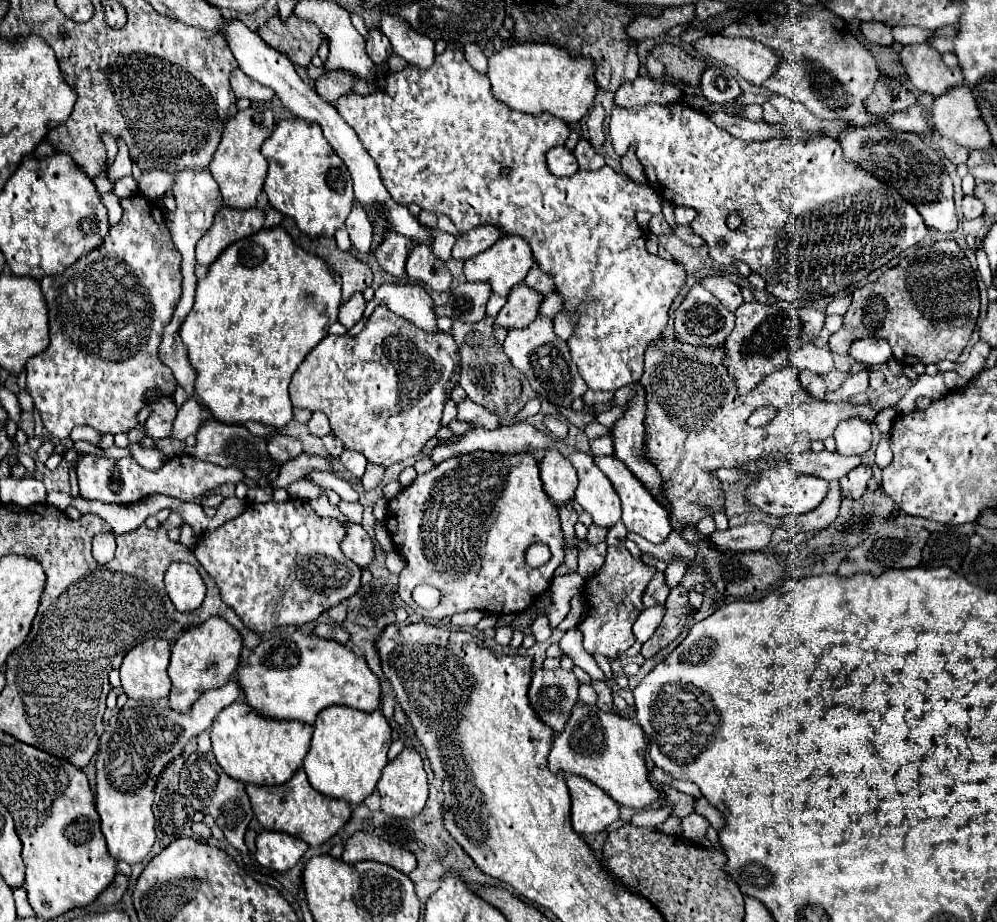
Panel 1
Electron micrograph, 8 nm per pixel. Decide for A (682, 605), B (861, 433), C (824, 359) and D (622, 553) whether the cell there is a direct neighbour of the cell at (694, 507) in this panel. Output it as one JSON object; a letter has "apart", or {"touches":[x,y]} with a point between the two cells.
{"A":"apart","B":{"touches":[850,418]},"C":{"touches":[795,367]},"D":"apart"}

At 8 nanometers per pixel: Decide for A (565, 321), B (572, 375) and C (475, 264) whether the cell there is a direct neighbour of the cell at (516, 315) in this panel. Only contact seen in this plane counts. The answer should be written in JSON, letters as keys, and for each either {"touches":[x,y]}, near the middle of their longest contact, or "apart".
{"A":"apart","B":{"touches":[525,325]},"C":{"touches":[512,287]}}

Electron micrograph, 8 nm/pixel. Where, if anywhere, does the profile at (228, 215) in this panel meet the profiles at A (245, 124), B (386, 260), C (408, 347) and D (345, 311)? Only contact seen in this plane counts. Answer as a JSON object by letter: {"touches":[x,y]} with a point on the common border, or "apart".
{"A":{"touches":[239,209]},"B":"apart","C":"apart","D":"apart"}

